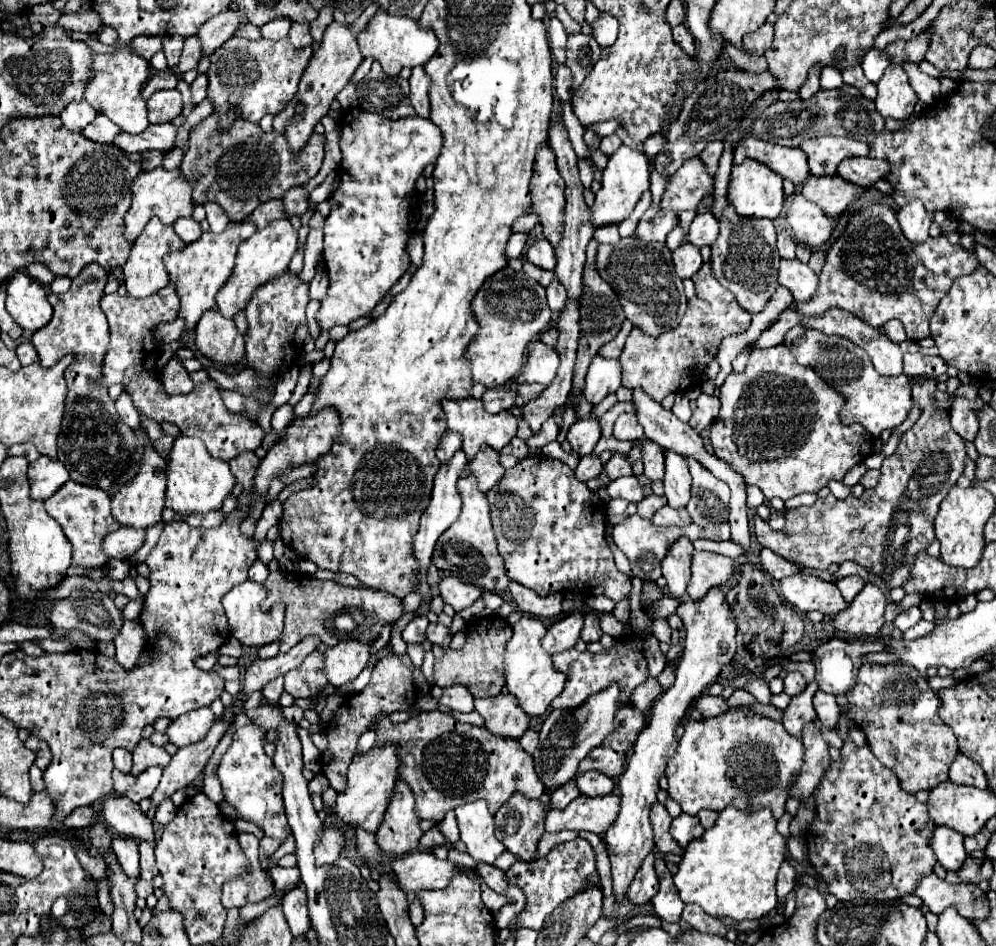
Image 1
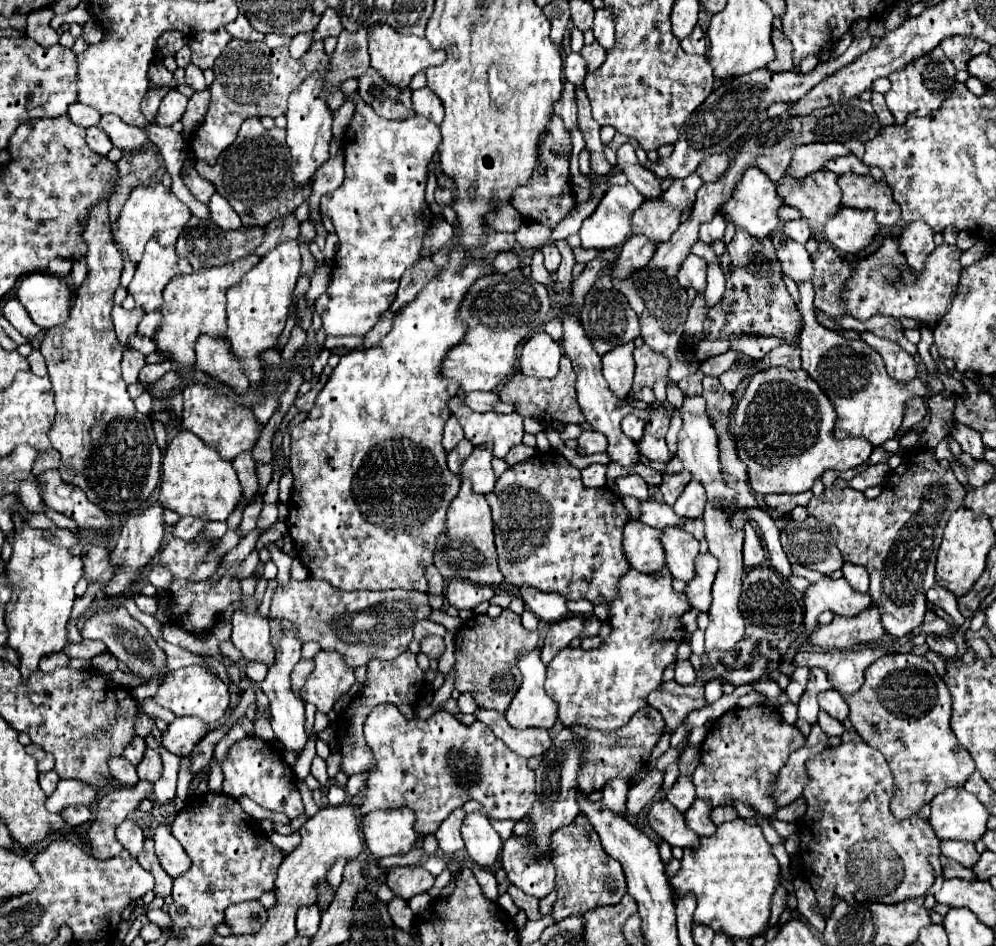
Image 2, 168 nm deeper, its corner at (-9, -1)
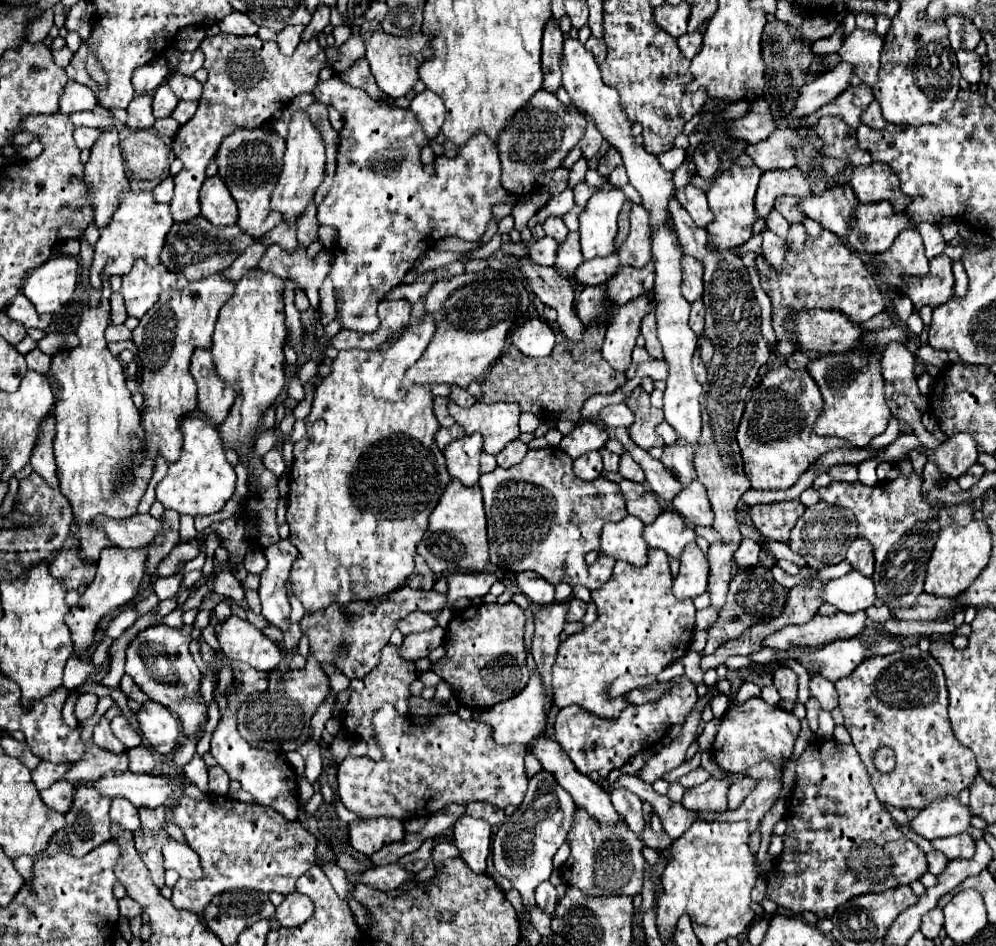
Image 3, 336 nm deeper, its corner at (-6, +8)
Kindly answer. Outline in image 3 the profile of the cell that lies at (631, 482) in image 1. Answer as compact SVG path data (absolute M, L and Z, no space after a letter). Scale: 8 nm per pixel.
M624 453L620 457L620 475L624 479L630 479L630 481L636 481L636 483L644 483L644 471L640 469L640 465L636 465L630 457L630 453Z

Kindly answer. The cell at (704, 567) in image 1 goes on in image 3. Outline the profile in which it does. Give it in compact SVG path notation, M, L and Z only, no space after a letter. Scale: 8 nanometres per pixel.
M688 543L680 555L680 571L672 579L672 593L678 599L694 599L706 591L708 561L696 543Z

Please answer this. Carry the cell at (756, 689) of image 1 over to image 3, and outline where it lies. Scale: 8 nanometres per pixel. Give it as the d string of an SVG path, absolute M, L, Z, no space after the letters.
M850 571L840 579L828 581L822 597L844 613L864 611L878 601L872 577L864 577L860 571Z

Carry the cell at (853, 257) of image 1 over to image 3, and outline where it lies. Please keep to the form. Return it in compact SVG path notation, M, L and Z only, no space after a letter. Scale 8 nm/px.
M938 255L930 261L930 273L920 279L908 279L904 295L910 297L916 309L930 305L944 305L954 293L952 261L946 255Z

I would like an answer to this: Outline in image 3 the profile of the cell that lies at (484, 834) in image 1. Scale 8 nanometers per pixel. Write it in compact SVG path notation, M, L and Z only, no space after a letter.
M464 815L452 827L452 843L460 851L462 861L474 871L486 871L486 857L490 853L490 835L492 827L484 819L474 819Z

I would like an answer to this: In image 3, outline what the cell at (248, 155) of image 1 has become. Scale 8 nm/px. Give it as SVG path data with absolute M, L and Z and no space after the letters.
M262 127L252 129L252 131L234 131L230 137L226 137L218 149L216 161L218 161L218 175L230 189L236 205L238 205L238 227L248 233L250 237L258 239L260 235L268 233L280 223L280 215L272 213L268 203L270 203L270 193L276 187L280 167L282 167L282 157L284 157L286 143L278 133L266 133Z

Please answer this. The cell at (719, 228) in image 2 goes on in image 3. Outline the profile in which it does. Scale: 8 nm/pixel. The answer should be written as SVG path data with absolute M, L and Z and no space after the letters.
M688 183L686 187L676 191L676 201L690 213L692 221L698 227L706 227L712 221L712 213L708 211L708 201L704 191L700 191L694 183Z

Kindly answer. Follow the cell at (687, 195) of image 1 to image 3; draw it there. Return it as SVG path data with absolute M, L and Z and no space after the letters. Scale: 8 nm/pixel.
M640 205L632 207L630 213L630 235L628 239L618 247L620 265L630 265L636 269L642 269L652 259L650 253L650 225L648 225L648 213L640 209Z

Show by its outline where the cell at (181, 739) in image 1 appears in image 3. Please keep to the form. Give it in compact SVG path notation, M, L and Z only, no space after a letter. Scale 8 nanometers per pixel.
M146 701L136 717L146 745L150 745L154 751L164 755L176 749L180 737L180 723L174 717L174 713L170 713L160 703Z

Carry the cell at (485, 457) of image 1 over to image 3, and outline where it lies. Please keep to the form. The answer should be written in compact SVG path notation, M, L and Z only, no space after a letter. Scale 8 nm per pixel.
M466 435L444 449L446 469L450 477L458 479L462 485L472 487L480 477L480 453L482 439L480 435Z

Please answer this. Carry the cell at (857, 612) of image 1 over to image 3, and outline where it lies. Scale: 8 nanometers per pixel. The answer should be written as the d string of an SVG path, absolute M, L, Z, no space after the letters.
M840 613L830 617L816 615L806 625L788 625L764 639L764 647L788 651L790 647L822 647L838 639L850 639L864 629L866 613Z

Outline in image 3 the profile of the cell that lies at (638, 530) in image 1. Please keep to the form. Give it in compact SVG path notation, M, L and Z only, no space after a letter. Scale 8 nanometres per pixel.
M628 515L618 523L606 523L602 529L602 537L600 537L600 555L612 557L614 561L626 561L632 567L642 567L648 559L648 545L642 539L642 529L644 525L640 525L640 519Z

